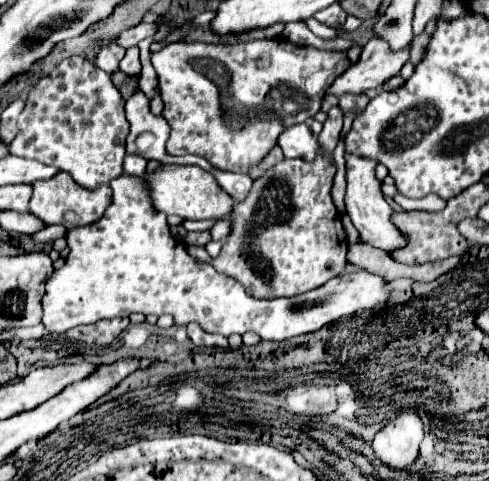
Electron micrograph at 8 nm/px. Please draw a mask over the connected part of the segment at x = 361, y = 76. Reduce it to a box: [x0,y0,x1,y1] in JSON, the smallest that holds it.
[327,37,409,95]

